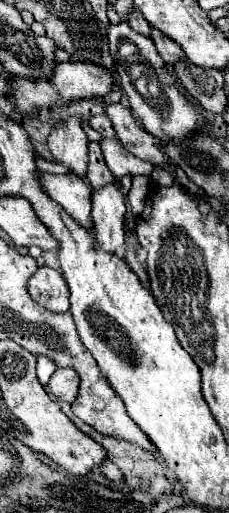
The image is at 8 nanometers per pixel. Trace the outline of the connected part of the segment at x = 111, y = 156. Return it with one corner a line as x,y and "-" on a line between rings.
100,139
100,147
106,159
106,165
110,167
110,171
114,173
116,179
122,179
126,175
136,177
136,175
150,175
154,171
154,167
146,161
136,159
134,155
130,155
128,151
124,151
124,147
120,145
118,139

